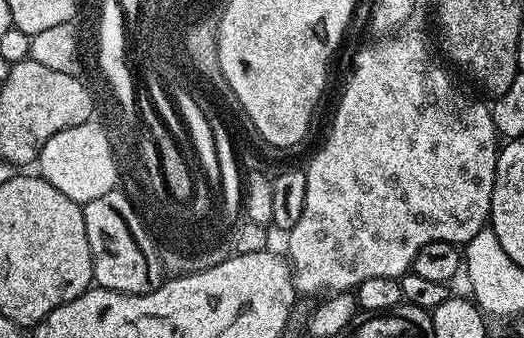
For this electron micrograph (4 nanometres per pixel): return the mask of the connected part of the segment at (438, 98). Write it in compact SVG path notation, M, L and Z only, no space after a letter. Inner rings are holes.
M404 26L402 29L386 36L376 38L376 43L363 47L355 55L355 68L343 87L343 96L339 99L339 108L335 111L335 120L331 123L331 132L323 143L323 148L305 167L305 210L301 212L301 221L286 232L286 258L291 264L291 278L295 281L296 292L303 295L319 295L326 297L332 293L351 291L361 285L361 281L369 281L369 277L389 277L399 279L411 271L413 261L425 245L433 241L445 241L456 245L465 245L477 233L488 226L491 218L491 202L493 201L493 181L495 180L495 157L497 154L497 132L491 116L491 107L481 100L466 95L451 80L451 75L431 56L431 47L427 44L427 35L419 27Z

